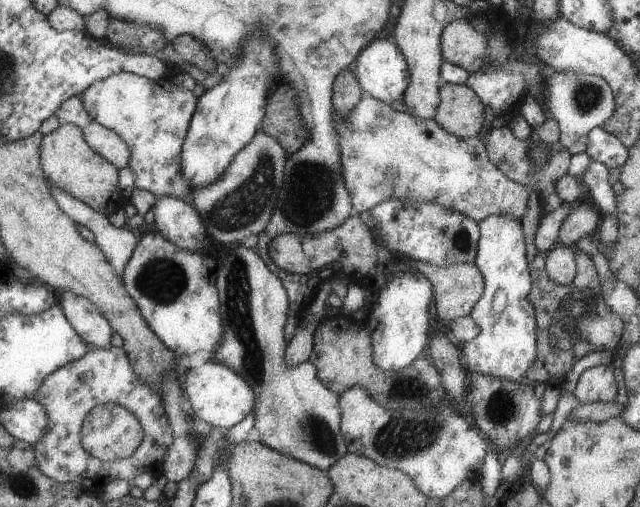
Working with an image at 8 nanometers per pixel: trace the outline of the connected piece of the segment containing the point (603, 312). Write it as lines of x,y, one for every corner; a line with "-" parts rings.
575,250
576,274
567,285
559,285
546,274
545,269
530,268
531,292
529,299
534,306
537,322
537,347
534,362
526,371
529,383
544,382
545,386
559,387
564,375
578,359
589,352
613,350
623,331
619,316
601,301
599,279
595,275
593,261
582,250

